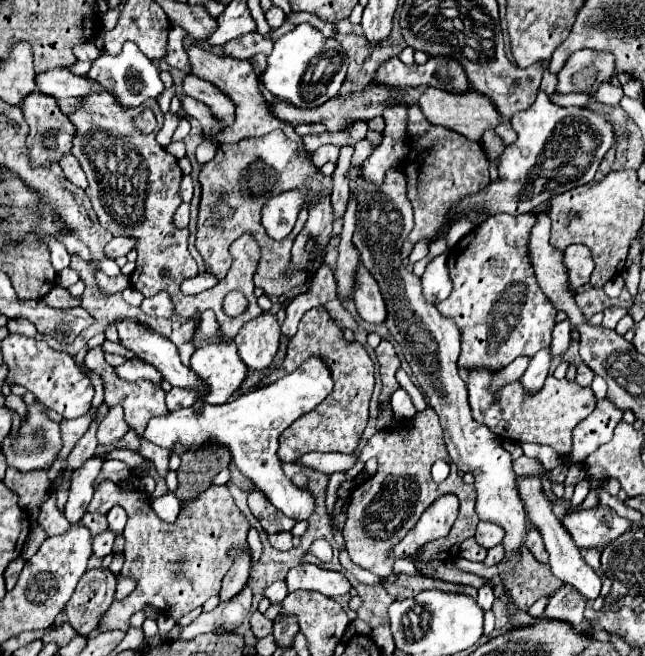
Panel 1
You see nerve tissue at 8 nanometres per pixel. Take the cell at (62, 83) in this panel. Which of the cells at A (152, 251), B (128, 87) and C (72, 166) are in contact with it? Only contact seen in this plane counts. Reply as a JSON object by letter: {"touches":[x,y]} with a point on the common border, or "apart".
{"A":{"touches":[94,92]},"B":{"touches":[98,81]},"C":"apart"}

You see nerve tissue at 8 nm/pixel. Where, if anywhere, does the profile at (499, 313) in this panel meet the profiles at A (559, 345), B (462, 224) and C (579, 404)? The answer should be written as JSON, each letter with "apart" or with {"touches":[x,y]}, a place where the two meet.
{"A":{"touches":[551,333]},"B":{"touches":[460,240]},"C":{"touches":[483,367]}}

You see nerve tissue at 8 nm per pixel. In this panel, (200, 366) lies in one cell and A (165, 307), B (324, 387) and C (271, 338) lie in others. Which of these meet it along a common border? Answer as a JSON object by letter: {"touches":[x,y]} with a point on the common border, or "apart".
{"A":"apart","B":{"touches":[219,404]},"C":{"touches":[240,356]}}

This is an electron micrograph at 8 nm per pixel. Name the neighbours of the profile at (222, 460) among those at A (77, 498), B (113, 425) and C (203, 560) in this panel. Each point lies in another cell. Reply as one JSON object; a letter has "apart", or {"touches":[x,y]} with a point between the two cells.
{"A":"apart","B":"apart","C":{"touches":[198,494]}}

